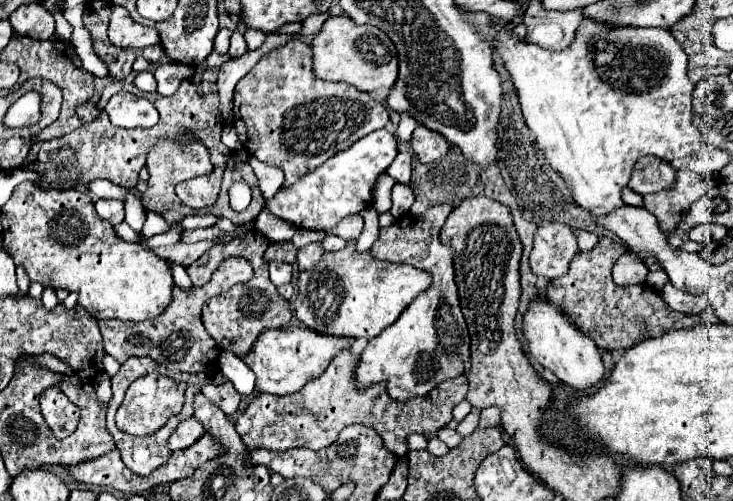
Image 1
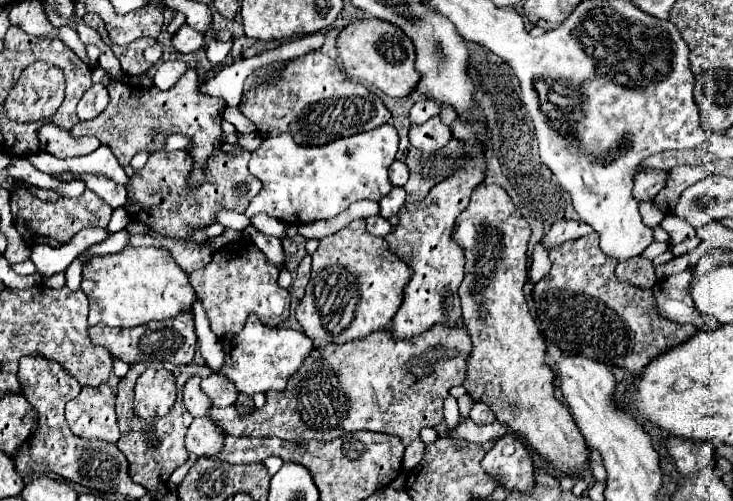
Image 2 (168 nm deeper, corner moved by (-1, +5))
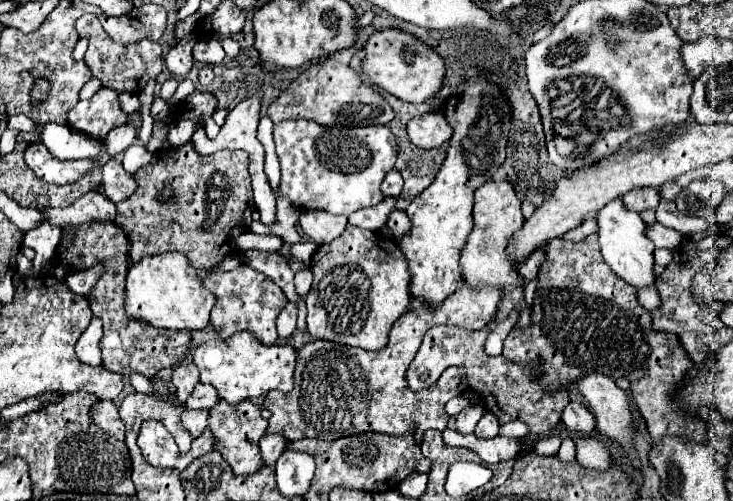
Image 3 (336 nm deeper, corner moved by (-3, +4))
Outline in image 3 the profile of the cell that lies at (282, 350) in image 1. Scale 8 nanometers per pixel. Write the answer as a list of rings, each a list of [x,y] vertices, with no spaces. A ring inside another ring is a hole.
[[[241,330],[227,340],[215,338],[201,344],[193,352],[193,362],[201,372],[201,382],[217,388],[219,396],[227,402],[241,402],[247,398],[259,398],[271,390],[287,392],[293,386],[297,350],[291,344],[263,344],[249,330]]]

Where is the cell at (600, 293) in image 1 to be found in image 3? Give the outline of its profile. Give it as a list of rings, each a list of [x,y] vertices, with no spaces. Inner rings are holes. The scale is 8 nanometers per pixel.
[[[597,234],[587,236],[581,242],[569,242],[555,238],[547,244],[547,258],[539,268],[539,286],[533,300],[533,326],[527,330],[511,330],[505,338],[503,356],[521,366],[539,364],[543,372],[543,388],[553,390],[555,384],[569,386],[569,382],[581,378],[583,374],[601,372],[605,376],[627,378],[631,382],[633,398],[647,422],[649,434],[655,442],[661,442],[665,436],[683,436],[685,442],[703,444],[707,442],[707,426],[705,422],[695,422],[695,418],[679,418],[675,410],[671,410],[671,390],[679,386],[679,378],[689,374],[693,362],[679,342],[677,334],[657,332],[651,326],[651,314],[639,304],[637,290],[631,284],[623,282],[599,254]]]

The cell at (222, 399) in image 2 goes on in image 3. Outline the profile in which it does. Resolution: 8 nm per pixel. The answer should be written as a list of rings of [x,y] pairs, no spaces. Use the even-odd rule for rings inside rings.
[[[197,384],[191,398],[187,400],[189,408],[213,408],[219,402],[217,390],[213,390],[209,384]]]

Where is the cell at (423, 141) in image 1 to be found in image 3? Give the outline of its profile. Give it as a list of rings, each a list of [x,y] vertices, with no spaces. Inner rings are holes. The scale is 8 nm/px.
[[[441,110],[415,116],[407,124],[409,140],[419,148],[439,148],[441,144],[451,140],[451,126],[445,120],[445,114]]]

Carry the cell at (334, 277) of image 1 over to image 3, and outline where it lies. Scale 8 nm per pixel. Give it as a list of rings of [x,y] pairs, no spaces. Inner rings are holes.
[[[349,224],[331,244],[317,248],[311,258],[311,270],[313,286],[305,300],[307,332],[317,340],[359,346],[363,350],[383,348],[393,322],[407,312],[411,300],[407,260],[397,242],[379,232]]]

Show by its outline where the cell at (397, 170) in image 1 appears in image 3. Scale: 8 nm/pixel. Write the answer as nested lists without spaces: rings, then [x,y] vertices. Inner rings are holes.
[[[389,170],[387,172],[387,176],[385,176],[385,180],[383,180],[383,186],[381,186],[381,190],[383,190],[383,194],[385,196],[393,196],[393,198],[397,198],[399,194],[401,194],[401,190],[403,190],[403,184],[405,184],[405,180],[403,180],[403,176],[399,174],[399,170]]]

